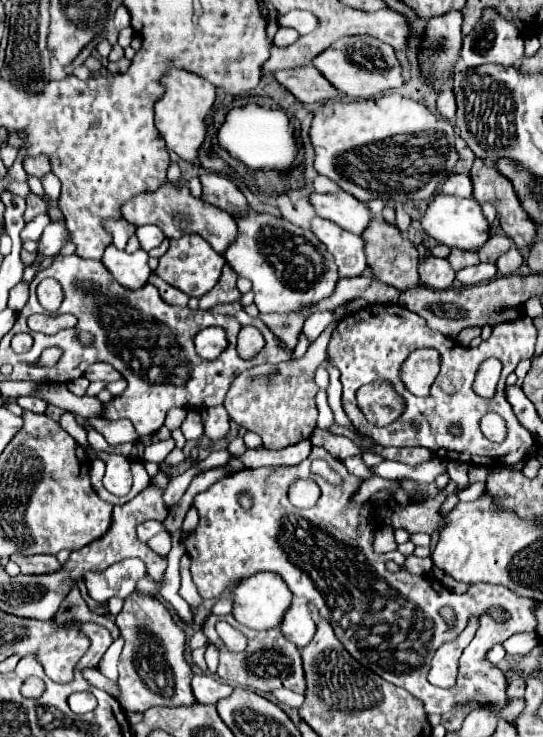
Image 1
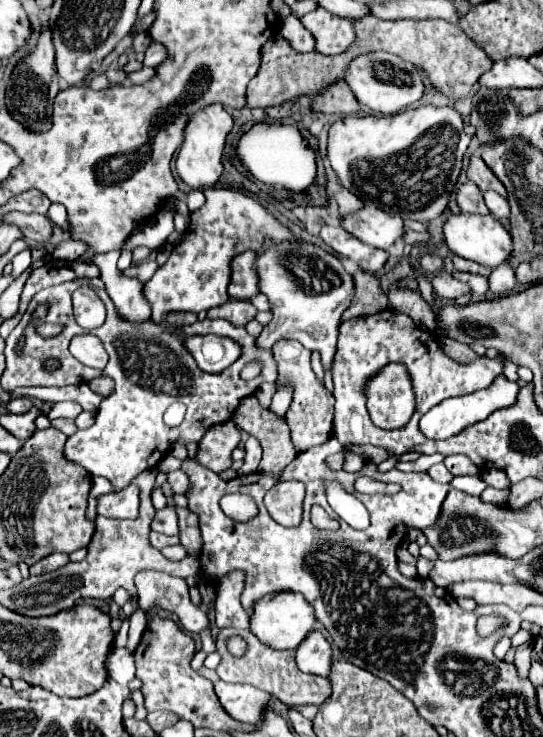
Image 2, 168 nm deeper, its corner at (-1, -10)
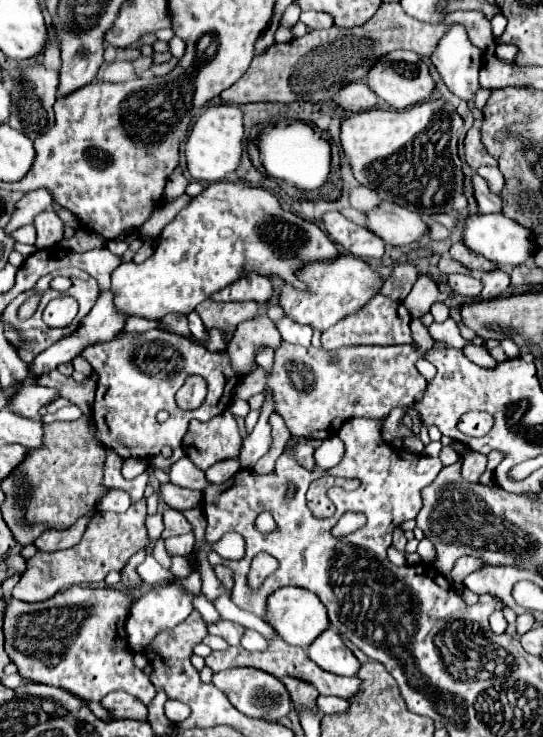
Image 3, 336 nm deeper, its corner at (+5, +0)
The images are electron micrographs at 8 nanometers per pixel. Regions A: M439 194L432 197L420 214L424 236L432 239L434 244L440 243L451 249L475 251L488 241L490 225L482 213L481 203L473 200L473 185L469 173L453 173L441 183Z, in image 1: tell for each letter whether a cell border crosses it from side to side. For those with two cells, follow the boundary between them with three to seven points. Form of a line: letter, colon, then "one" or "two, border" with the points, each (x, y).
A: two, border (440, 193), (456, 195), (472, 197)

